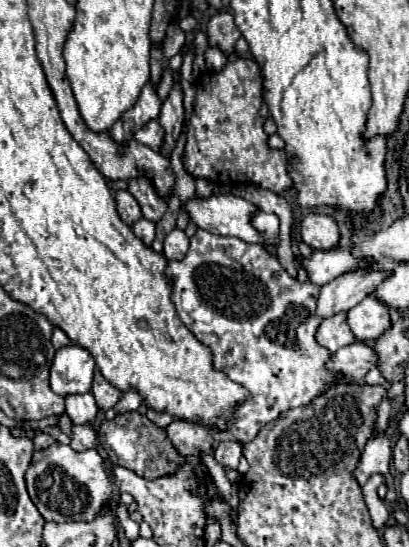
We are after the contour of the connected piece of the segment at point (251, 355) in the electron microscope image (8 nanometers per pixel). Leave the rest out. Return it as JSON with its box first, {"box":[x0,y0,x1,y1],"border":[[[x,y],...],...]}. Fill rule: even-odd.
{"box":[166,229,330,443],"border":[[[198,229],[190,239],[190,249],[184,261],[168,261],[166,275],[172,281],[172,303],[176,305],[178,317],[186,323],[186,327],[194,333],[198,341],[212,349],[214,367],[222,369],[232,381],[246,387],[252,395],[250,401],[236,407],[236,421],[230,427],[230,433],[242,443],[252,441],[258,431],[278,419],[282,411],[310,405],[314,397],[328,391],[326,379],[330,379],[330,371],[326,371],[326,359],[330,359],[330,351],[316,341],[316,331],[322,323],[316,313],[318,291],[310,281],[298,281],[292,277],[276,255],[264,249],[264,245],[244,243],[238,237],[222,237],[210,231]]]}

